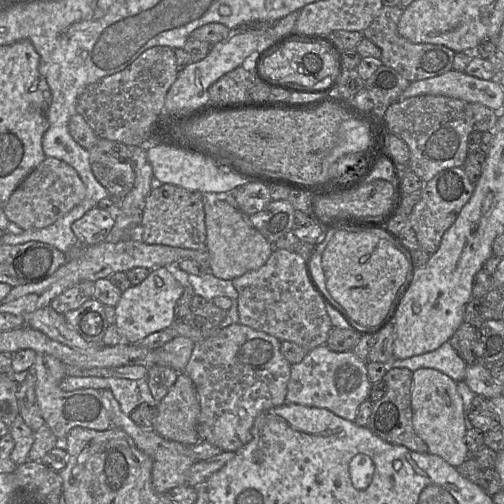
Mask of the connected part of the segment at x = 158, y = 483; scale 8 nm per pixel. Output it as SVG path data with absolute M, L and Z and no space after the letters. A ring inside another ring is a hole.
M104 389L100 391L104 398L104 406L109 413L112 427L117 427L125 431L133 439L136 446L152 459L152 486L154 490L158 493L166 493L174 487L188 485L186 482L189 471L198 461L193 457L190 449L191 445L167 440L156 433L153 429L140 427L130 418L129 415L122 412L120 404L115 399L111 390Z

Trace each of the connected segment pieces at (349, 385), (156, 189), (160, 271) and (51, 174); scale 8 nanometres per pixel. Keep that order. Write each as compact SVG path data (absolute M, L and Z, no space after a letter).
M325 344L308 351L301 362L292 365L286 403L325 408L353 422L359 406L369 398L371 386L367 364L352 350L335 352Z
M156 182L144 203L138 237L146 244L186 249L206 249L206 225L203 196L173 184Z
M157 267L138 285L131 285L122 292L115 306L115 325L130 344L138 344L148 335L171 327L175 321L175 305L183 287L172 274L172 267Z
M46 157L32 170L3 206L7 219L22 230L36 230L53 224L85 198L86 187L77 171L66 162Z

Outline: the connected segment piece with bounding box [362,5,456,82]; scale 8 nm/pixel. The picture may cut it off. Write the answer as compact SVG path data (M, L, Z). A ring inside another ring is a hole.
M383 6L371 24L362 32L381 50L381 63L400 73L409 82L420 81L442 75L452 70L455 53L453 50L435 44L412 43L398 32L398 23L404 8L399 6Z

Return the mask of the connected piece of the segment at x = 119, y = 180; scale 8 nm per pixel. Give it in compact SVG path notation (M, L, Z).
M100 138L89 150L89 161L94 177L112 198L122 199L133 188L131 147Z

